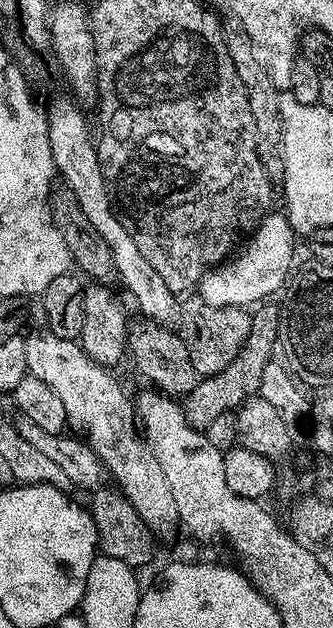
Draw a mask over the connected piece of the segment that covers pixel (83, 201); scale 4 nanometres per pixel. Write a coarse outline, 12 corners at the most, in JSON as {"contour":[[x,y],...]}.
{"contour":[[47,105],[59,179],[110,246],[119,283],[171,325],[172,292],[114,211],[82,111]]}

